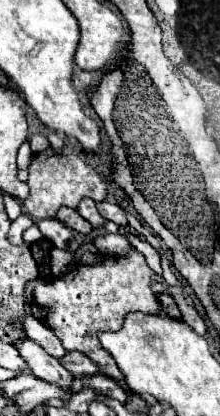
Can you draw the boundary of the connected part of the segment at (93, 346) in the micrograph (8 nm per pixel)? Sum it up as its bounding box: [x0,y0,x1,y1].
[35,248,163,392]

